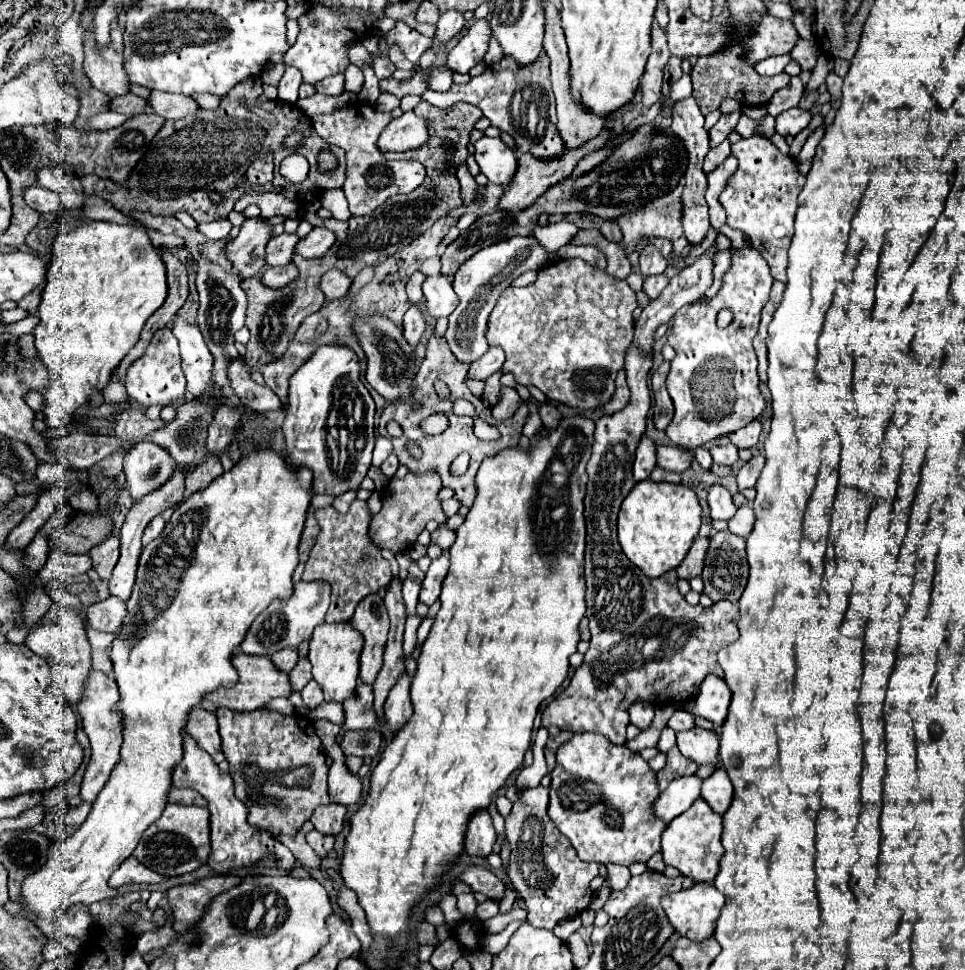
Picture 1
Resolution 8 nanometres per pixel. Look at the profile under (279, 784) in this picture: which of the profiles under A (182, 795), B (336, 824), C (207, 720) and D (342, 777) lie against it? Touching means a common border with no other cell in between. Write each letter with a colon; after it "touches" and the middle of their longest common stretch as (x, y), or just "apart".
A: apart
B: touches (317, 806)
C: touches (220, 736)
D: touches (327, 785)

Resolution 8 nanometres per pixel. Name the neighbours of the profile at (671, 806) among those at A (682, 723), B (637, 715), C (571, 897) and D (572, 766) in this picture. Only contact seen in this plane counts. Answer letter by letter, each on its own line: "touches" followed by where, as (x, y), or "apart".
A: apart
B: apart
C: apart
D: touches (654, 811)

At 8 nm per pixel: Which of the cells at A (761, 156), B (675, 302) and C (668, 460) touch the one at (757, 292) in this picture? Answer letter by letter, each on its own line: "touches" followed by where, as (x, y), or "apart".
A: touches (764, 260)
B: touches (683, 306)
C: touches (682, 447)

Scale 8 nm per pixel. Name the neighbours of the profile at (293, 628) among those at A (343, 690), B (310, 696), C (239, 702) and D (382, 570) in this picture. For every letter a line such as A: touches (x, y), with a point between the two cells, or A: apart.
A: touches (315, 628)
B: apart
C: touches (253, 654)
D: touches (329, 594)

